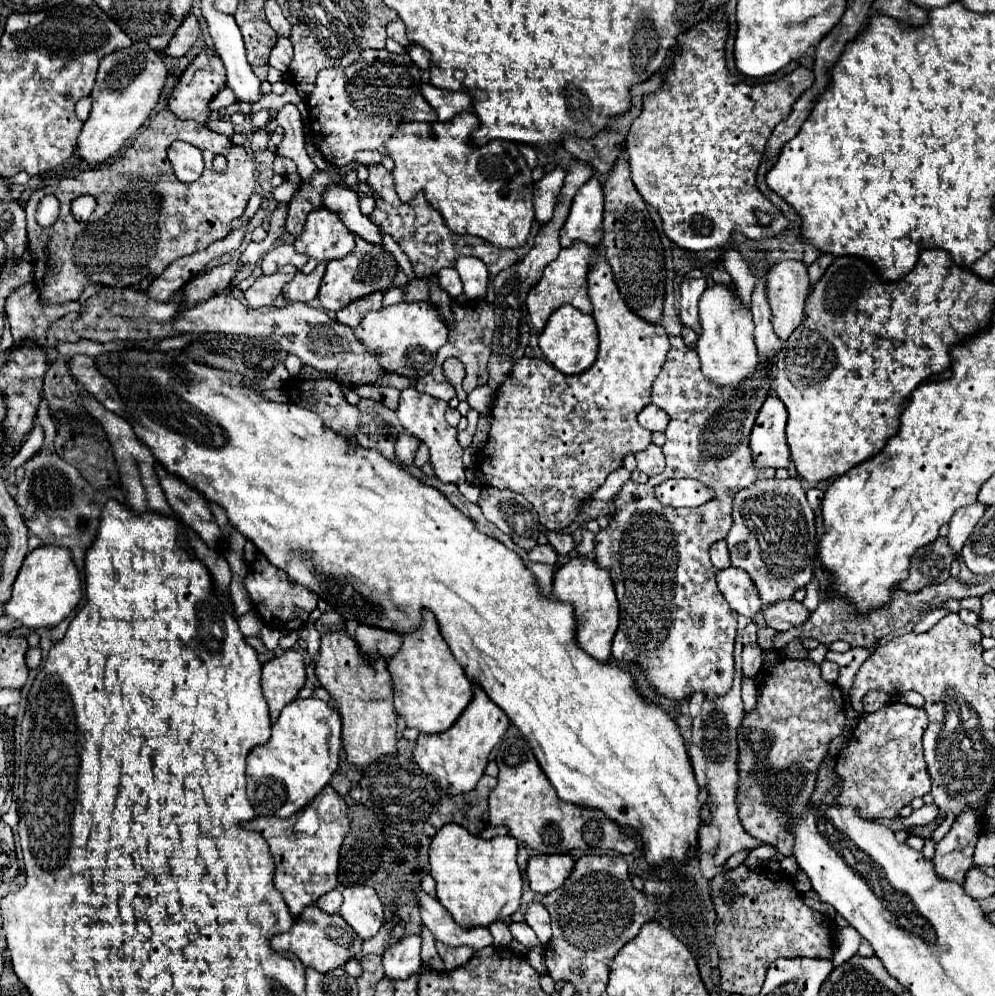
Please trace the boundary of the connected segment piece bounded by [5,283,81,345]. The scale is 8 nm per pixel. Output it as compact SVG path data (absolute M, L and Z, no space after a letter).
M31 283L15 289L5 303L5 315L11 325L15 345L21 345L27 339L33 339L35 345L45 345L45 333L49 325L71 311L79 313L81 303L73 301L67 305L51 305L43 309Z

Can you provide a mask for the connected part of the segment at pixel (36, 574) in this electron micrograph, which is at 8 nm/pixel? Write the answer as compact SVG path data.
M41 545L25 557L25 563L13 583L11 599L5 603L3 613L5 617L17 621L21 627L49 629L59 625L77 607L79 599L81 599L79 571L71 561L69 551L55 545Z

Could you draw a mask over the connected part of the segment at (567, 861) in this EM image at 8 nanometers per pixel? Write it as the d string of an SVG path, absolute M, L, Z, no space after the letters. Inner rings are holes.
M569 853L531 857L529 865L527 865L529 887L535 893L547 895L565 883L565 879L567 879L567 875L571 875L573 867L575 867L575 859Z

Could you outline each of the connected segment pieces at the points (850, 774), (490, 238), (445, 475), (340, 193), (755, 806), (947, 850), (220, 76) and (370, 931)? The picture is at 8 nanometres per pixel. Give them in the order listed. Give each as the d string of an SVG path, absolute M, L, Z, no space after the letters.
M889 703L887 707L871 713L871 715L861 715L859 723L853 731L853 737L849 739L847 747L839 751L835 773L843 781L841 793L837 797L837 805L841 807L853 807L863 819L895 819L899 817L899 811L909 805L915 797L923 797L931 789L929 773L923 761L923 747L921 747L921 737L927 727L929 719L925 709L917 709L905 703Z
M459 113L451 121L441 123L403 123L393 137L387 141L385 149L395 161L393 177L395 189L401 201L409 201L419 191L425 191L427 201L437 209L449 229L457 235L477 235L487 243L501 249L519 249L527 243L533 221L533 177L525 157L515 149L517 145L505 139L493 139L485 145L471 143L471 133L479 129L479 119L475 113Z
M409 387L409 389L403 389L401 391L397 415L399 415L401 425L429 447L431 465L433 465L435 475L441 481L445 481L445 483L459 485L459 483L465 481L465 467L461 463L463 447L457 441L457 429L451 427L451 425L447 425L447 421L445 421L445 409L447 409L447 403L445 401L433 399L431 395L425 395L425 393L415 391L413 387Z
M331 183L329 187L325 187L325 193L321 195L323 195L323 205L329 207L329 211L333 211L335 215L339 215L347 229L351 229L361 239L383 247L381 227L377 227L367 215L361 213L355 191L351 191L345 185Z
M785 659L773 669L763 671L763 685L757 689L759 707L747 713L739 733L739 819L749 835L777 847L779 853L789 857L793 853L793 833L789 825L801 817L805 805L815 789L819 763L827 755L833 737L839 737L845 727L843 693L835 683L821 677L821 667L811 659Z
M973 811L961 813L955 819L951 831L935 845L935 873L945 879L963 885L967 869L971 869L971 857L979 839L977 815Z
M203 49L191 63L189 67L179 75L171 95L167 97L167 109L173 111L173 115L177 115L183 121L197 121L197 123L207 123L209 117L209 109L207 103L209 99L225 85L225 67L219 59L219 55L215 55L209 49Z
M347 887L343 893L341 915L353 927L353 931L365 941L377 935L383 927L383 903L373 887Z

